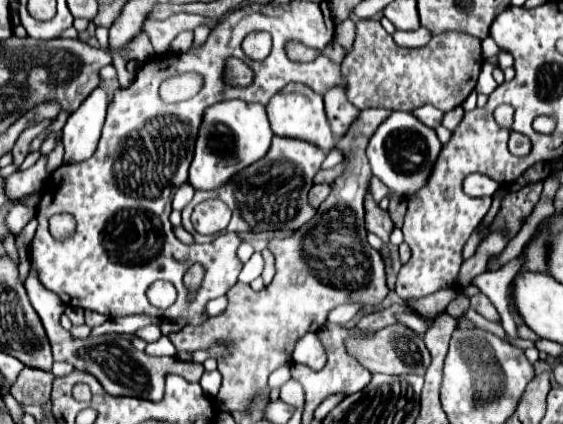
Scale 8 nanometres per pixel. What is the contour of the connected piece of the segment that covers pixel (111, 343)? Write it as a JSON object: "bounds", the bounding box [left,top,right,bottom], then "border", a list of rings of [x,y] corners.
{"bounds":[25,269,203,401],"border":[[[35,269],[29,271],[29,277],[25,279],[25,289],[31,299],[33,309],[39,313],[43,327],[47,331],[51,349],[53,349],[53,359],[55,361],[67,361],[75,369],[89,371],[91,375],[97,377],[97,381],[103,385],[103,389],[111,395],[131,395],[131,397],[143,397],[151,401],[161,401],[163,399],[163,389],[165,389],[165,375],[175,373],[185,377],[187,381],[199,381],[203,375],[203,365],[199,363],[183,363],[177,357],[149,357],[145,351],[137,351],[127,337],[119,335],[99,335],[93,339],[73,339],[69,331],[61,327],[60,318],[65,311],[65,304],[59,301],[55,293],[51,293],[41,281]]]}

